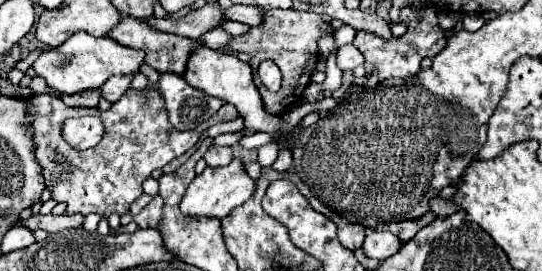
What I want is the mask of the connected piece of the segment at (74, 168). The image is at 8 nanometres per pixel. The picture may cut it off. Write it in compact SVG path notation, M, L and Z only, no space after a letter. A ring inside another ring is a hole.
M128 89L108 111L100 111L98 107L74 109L54 95L40 93L26 99L26 113L30 119L28 125L34 129L34 155L42 167L46 187L52 191L52 199L68 205L66 215L98 213L102 217L110 217L112 213L130 213L130 205L142 195L142 183L154 169L164 167L194 147L204 129L238 117L238 111L230 103L224 103L208 123L202 123L202 127L192 131L176 131L168 121L162 97L156 91L142 89ZM82 115L98 115L106 127L102 141L88 151L76 151L62 137L62 123L68 117Z

